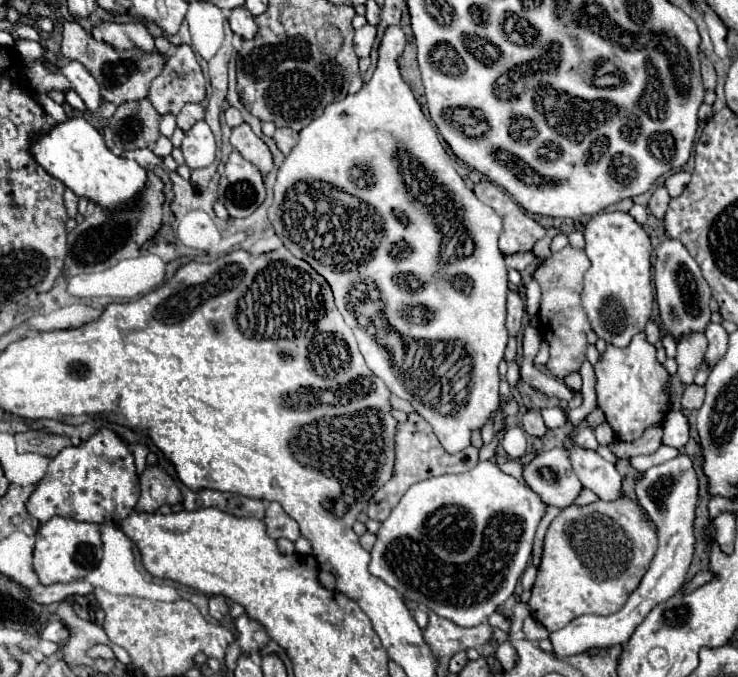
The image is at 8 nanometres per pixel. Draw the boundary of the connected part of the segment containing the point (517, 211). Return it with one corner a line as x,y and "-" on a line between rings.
483,179
481,183
475,185
473,191
483,203
493,207
497,215
503,219
499,249
505,255
531,251
533,243
545,235
545,229
531,215
527,215
499,185

